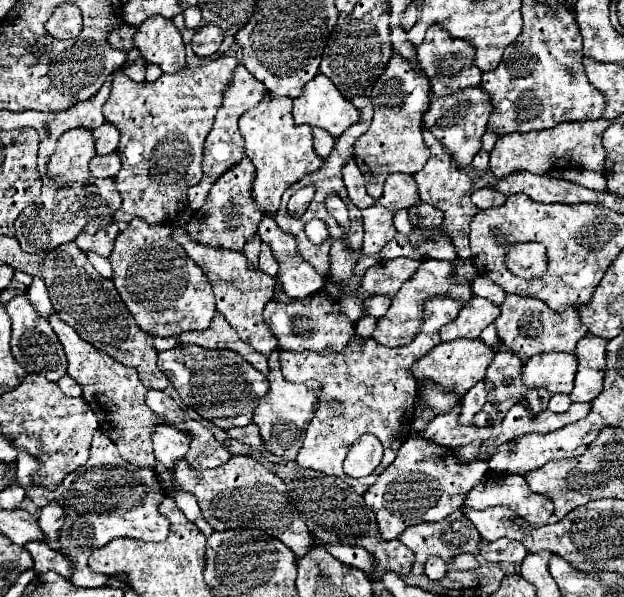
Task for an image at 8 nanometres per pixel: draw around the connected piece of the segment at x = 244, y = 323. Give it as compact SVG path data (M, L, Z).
M172 227L172 239L178 241L184 247L184 251L190 255L190 259L206 273L208 281L212 283L214 295L216 295L216 309L238 331L242 341L250 343L262 355L276 351L280 345L262 317L264 305L274 297L274 293L272 293L274 283L276 283L274 277L262 273L254 265L248 265L248 259L242 257L242 253L228 251L228 249L208 249L206 245L194 243L180 227Z

